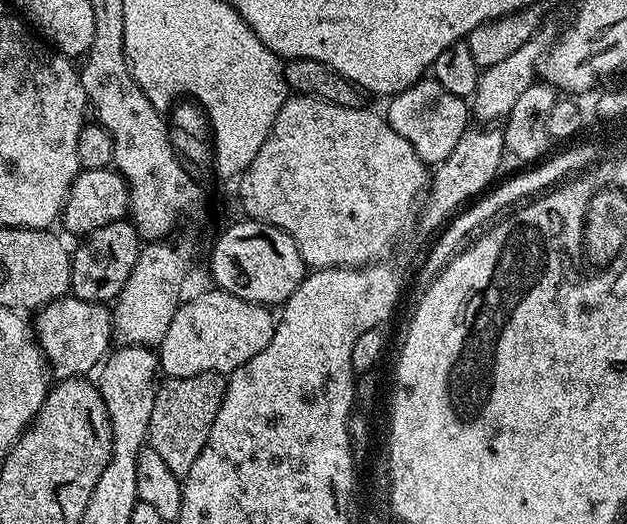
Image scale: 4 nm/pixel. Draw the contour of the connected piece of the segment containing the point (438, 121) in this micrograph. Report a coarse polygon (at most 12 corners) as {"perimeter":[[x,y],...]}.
{"perimeter":[[433,79],[394,94],[384,116],[428,167],[472,121],[467,98]]}

